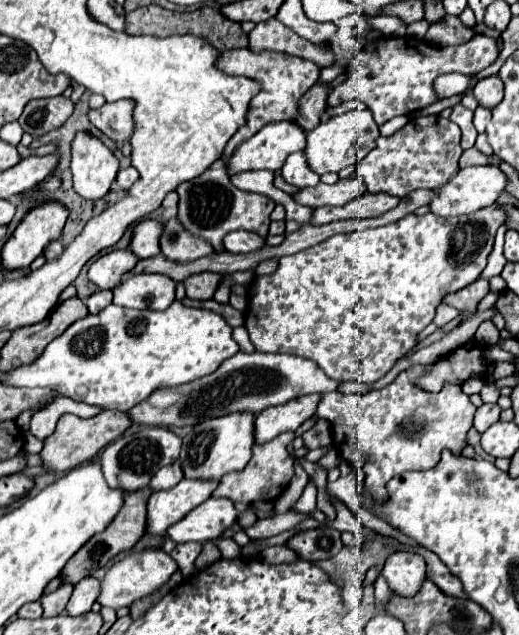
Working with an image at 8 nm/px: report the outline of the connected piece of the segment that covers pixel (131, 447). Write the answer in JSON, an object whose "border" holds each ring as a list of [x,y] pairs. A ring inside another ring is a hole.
{"border":[[[146,427],[146,429],[140,429],[136,433],[124,433],[122,437],[112,441],[102,451],[102,455],[100,455],[102,473],[104,473],[104,477],[112,489],[120,489],[120,491],[130,493],[130,491],[148,487],[152,475],[160,467],[170,465],[178,459],[180,445],[182,445],[180,437],[174,435],[172,431],[164,429],[164,427]]]}

